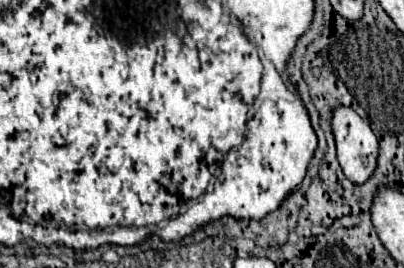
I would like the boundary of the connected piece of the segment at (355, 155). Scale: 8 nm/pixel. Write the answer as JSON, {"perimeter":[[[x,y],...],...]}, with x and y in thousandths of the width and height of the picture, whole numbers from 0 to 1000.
{"perimeter":[[[827,399],[817,474],[851,653],[871,683],[901,683],[926,646],[936,586],[936,519],[916,466],[866,399]]]}

